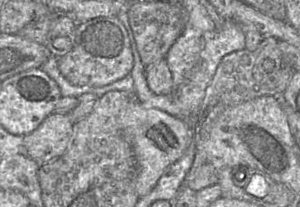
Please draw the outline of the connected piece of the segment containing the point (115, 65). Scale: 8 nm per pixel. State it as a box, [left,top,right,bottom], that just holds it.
[58,16,133,87]

